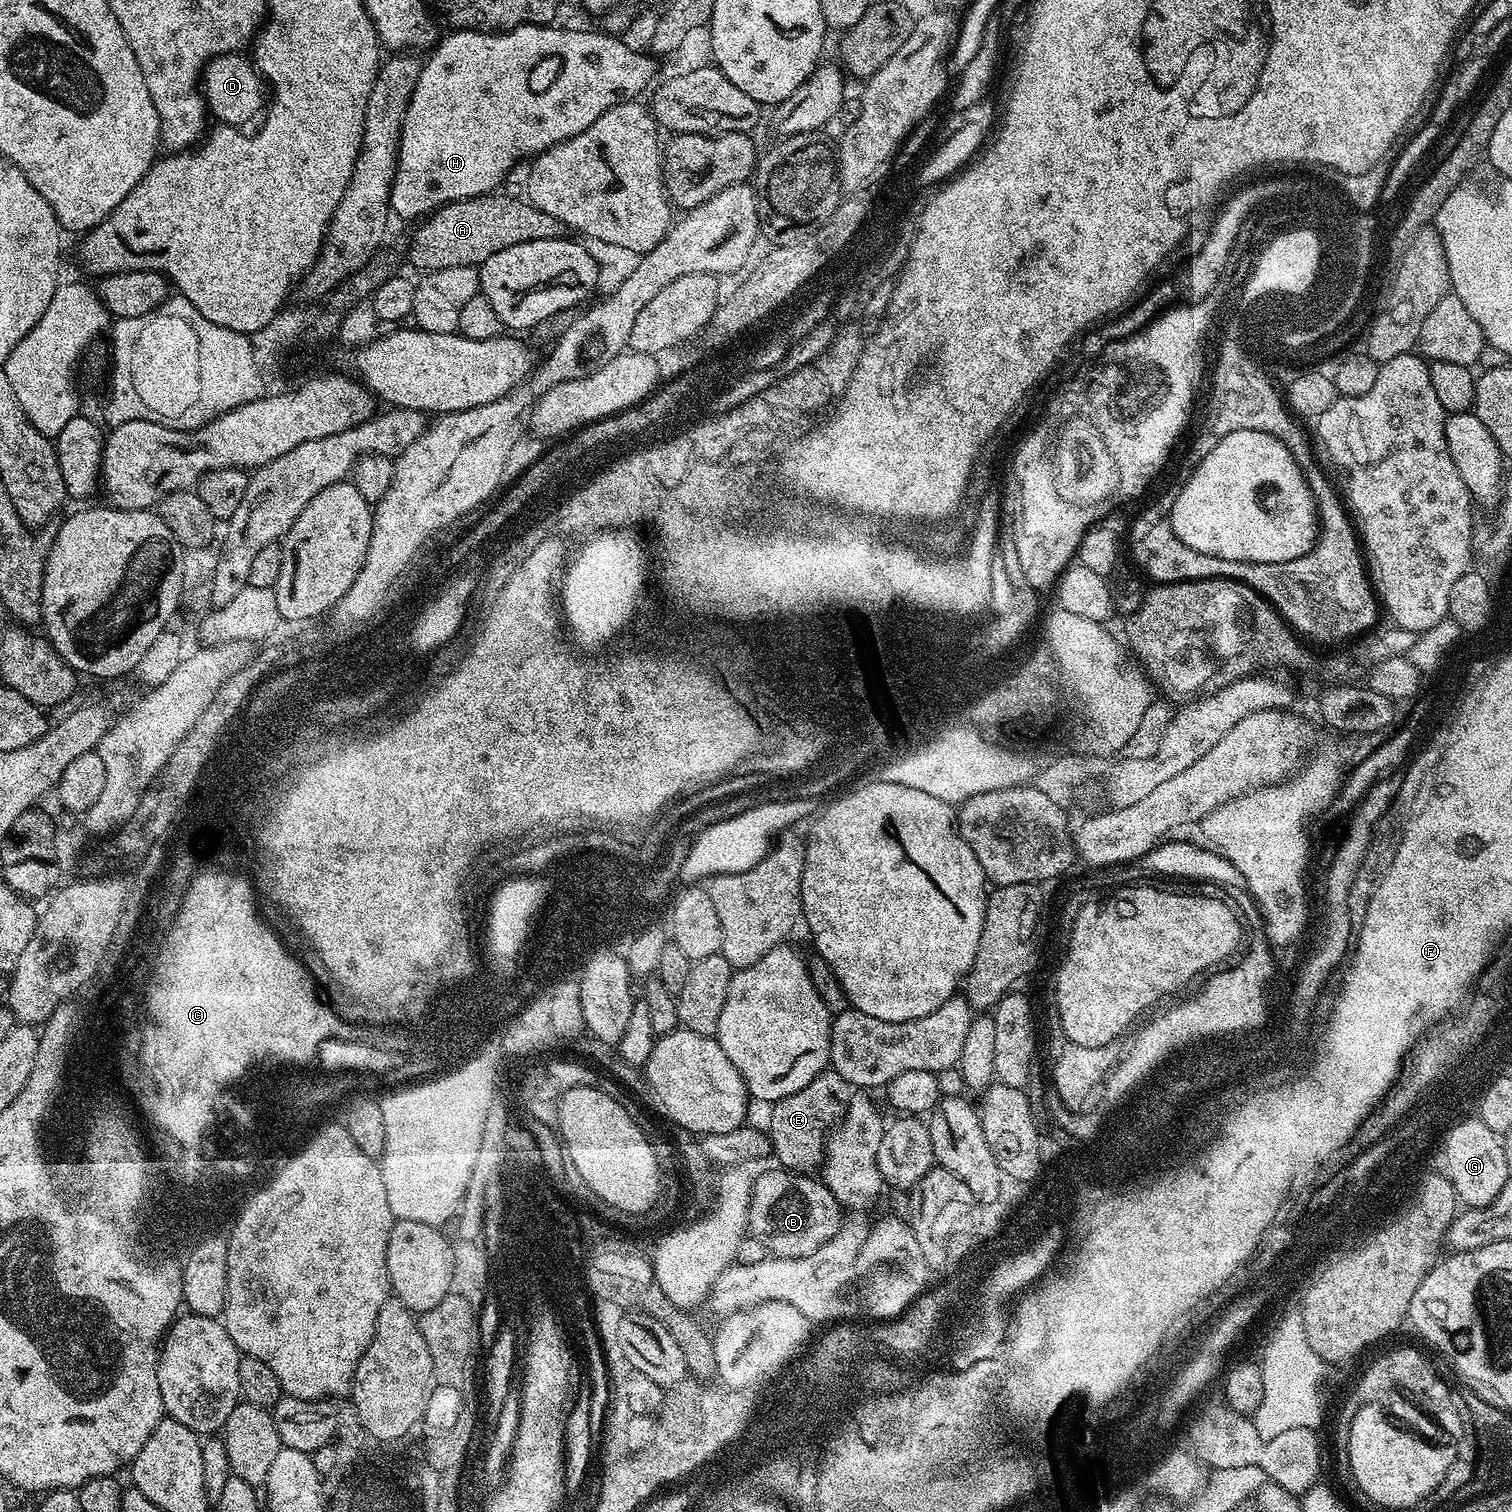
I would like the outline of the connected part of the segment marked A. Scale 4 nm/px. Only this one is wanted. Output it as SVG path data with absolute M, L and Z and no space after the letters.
M489 194L469 200L456 200L421 219L420 226L412 236L412 245L408 248L409 262L424 272L450 270L450 266L476 268L484 264L490 254L506 250L506 246L561 239L562 225L558 218L550 218L546 210L538 210L527 199L515 200L512 196L500 195Z

